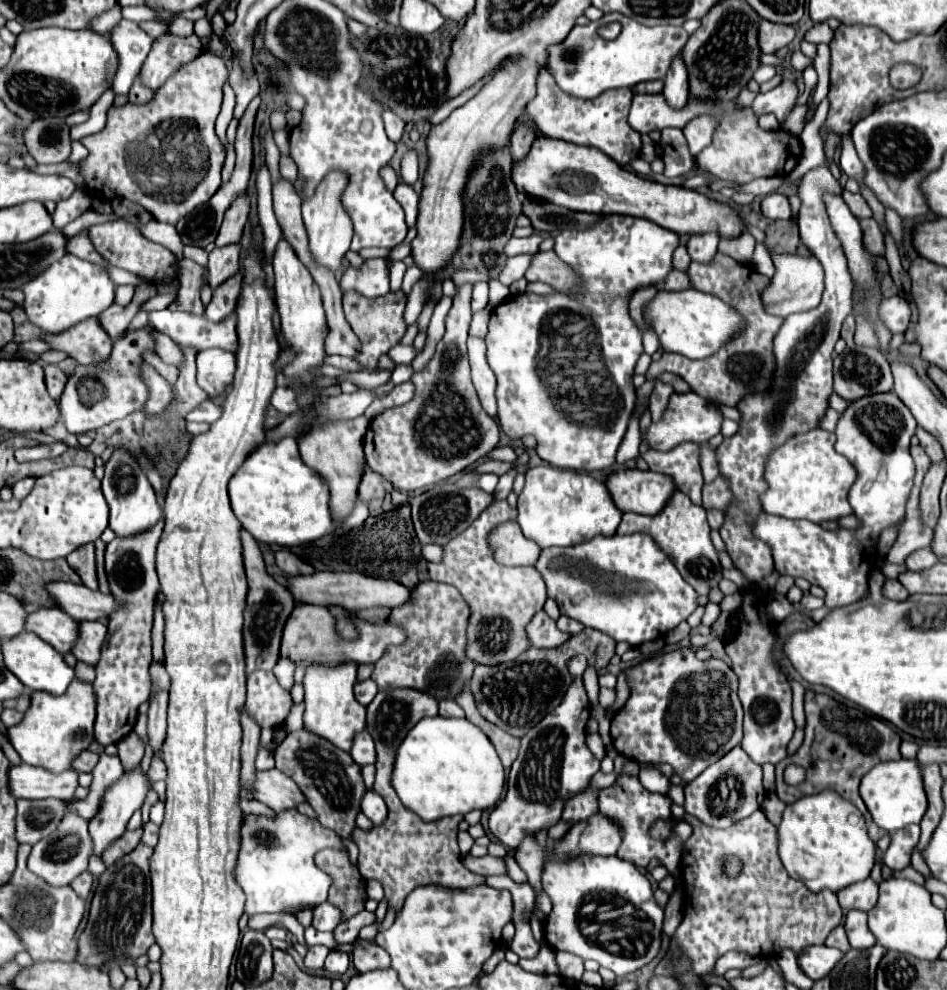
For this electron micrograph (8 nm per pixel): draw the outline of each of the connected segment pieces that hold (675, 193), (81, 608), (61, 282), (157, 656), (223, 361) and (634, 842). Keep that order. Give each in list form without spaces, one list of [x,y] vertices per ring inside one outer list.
[[[535,138],[529,154],[523,160],[513,162],[511,180],[517,192],[531,198],[555,202],[557,206],[565,206],[577,212],[641,216],[677,234],[719,230],[721,238],[733,238],[745,230],[743,220],[727,204],[719,204],[699,192],[685,190],[681,186],[649,182],[647,178],[635,176],[633,172],[621,168],[597,148],[587,148],[557,138]]]
[[[47,582],[45,590],[51,594],[55,604],[69,614],[73,620],[99,620],[107,618],[121,602],[111,598],[111,594],[101,594],[99,590],[89,590],[81,584],[71,582]]]
[[[67,254],[65,258],[61,258],[61,262],[49,266],[49,270],[25,284],[25,288],[21,290],[25,292],[23,308],[29,320],[35,322],[41,332],[47,334],[61,332],[85,318],[99,316],[115,300],[115,284],[109,278],[109,272],[103,266],[81,260],[73,254]]]
[[[159,594],[159,608],[155,612],[153,624],[153,660],[163,660],[163,614],[161,614],[161,594]]]
[[[211,348],[197,354],[197,384],[209,398],[219,398],[233,384],[235,354]]]
[[[617,756],[615,758],[615,766],[617,766],[617,780],[613,786],[601,790],[599,794],[599,812],[603,812],[605,816],[609,818],[615,818],[623,828],[625,828],[625,836],[623,836],[623,844],[617,852],[619,858],[625,858],[629,862],[633,862],[637,867],[647,868],[650,861],[655,858],[659,858],[663,862],[663,866],[675,876],[679,872],[679,858],[681,858],[681,844],[689,838],[691,834],[691,826],[687,822],[677,822],[671,830],[673,836],[661,840],[661,838],[651,838],[649,836],[649,828],[657,822],[657,820],[675,820],[673,814],[671,814],[671,798],[669,796],[663,796],[663,794],[655,794],[655,792],[649,792],[641,786],[639,778],[637,776],[627,776],[623,774],[621,766],[625,766],[629,760],[625,760],[623,756]]]

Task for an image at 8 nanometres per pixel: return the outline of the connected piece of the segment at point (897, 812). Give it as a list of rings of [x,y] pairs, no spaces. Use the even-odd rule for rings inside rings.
[[[895,760],[877,764],[865,778],[861,780],[861,798],[871,812],[877,826],[887,832],[895,832],[909,824],[919,824],[927,810],[927,794],[921,778],[921,764],[917,760]]]

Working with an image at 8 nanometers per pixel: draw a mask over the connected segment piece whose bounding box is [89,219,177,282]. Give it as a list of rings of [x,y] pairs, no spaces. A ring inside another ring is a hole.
[[[118,219],[91,226],[89,228],[89,240],[93,242],[95,250],[103,258],[107,258],[113,266],[129,270],[129,272],[135,272],[135,274],[139,274],[141,278],[145,278],[149,282],[163,282],[169,276],[177,276],[177,260],[175,260],[175,256],[165,246],[147,240],[133,222]]]

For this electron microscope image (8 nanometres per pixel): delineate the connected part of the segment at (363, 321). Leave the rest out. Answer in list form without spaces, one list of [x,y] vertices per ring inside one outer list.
[[[345,292],[343,294],[343,310],[345,310],[345,318],[351,324],[353,332],[361,338],[361,354],[359,354],[359,362],[363,366],[367,366],[369,370],[375,370],[379,361],[379,356],[389,352],[395,344],[399,344],[401,336],[405,334],[407,326],[403,320],[403,306],[405,306],[405,296],[403,292],[389,292],[381,298],[369,300],[357,292]]]

